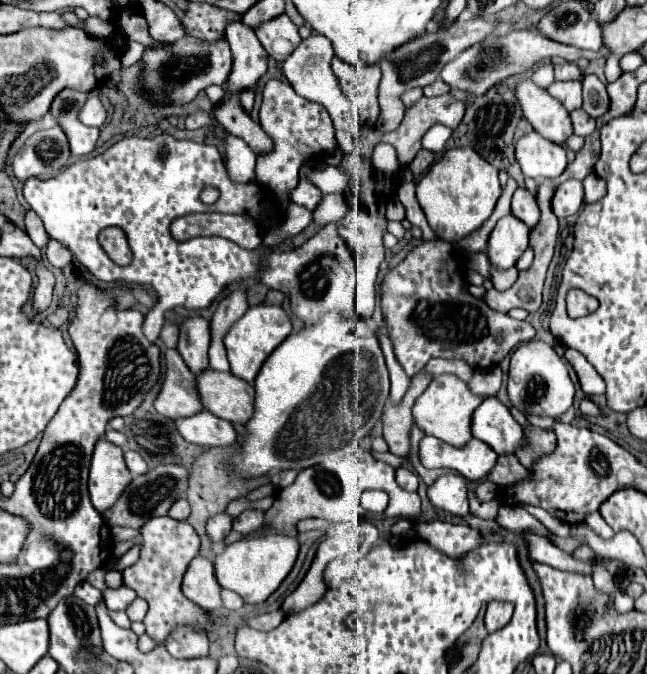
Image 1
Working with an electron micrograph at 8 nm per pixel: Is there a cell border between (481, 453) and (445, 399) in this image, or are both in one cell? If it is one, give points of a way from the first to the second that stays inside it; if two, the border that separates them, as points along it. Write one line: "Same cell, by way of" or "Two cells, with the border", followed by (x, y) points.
Two cells, with the border (424, 435), (434, 436), (456, 447), (464, 446), (472, 437)

